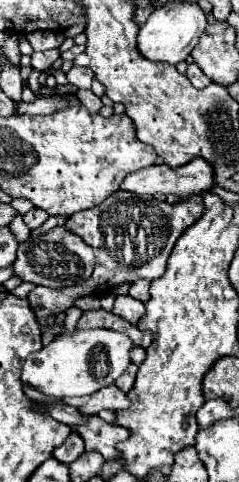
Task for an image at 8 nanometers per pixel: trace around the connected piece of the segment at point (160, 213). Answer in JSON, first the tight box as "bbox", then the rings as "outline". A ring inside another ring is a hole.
{"bbox":[30,191,202,329],"outline":[[[116,191],[112,193],[104,203],[74,213],[66,221],[66,227],[80,235],[96,253],[96,269],[90,279],[86,279],[80,285],[66,287],[66,289],[48,289],[48,287],[36,287],[30,295],[30,307],[36,313],[40,329],[48,329],[48,317],[66,313],[70,307],[74,307],[74,301],[84,295],[96,295],[112,291],[114,287],[122,283],[134,283],[136,279],[158,279],[166,269],[166,259],[178,241],[178,237],[202,217],[202,199],[198,195],[190,197],[188,201],[180,203],[158,203],[152,197],[138,197],[136,193],[128,191]]]}

